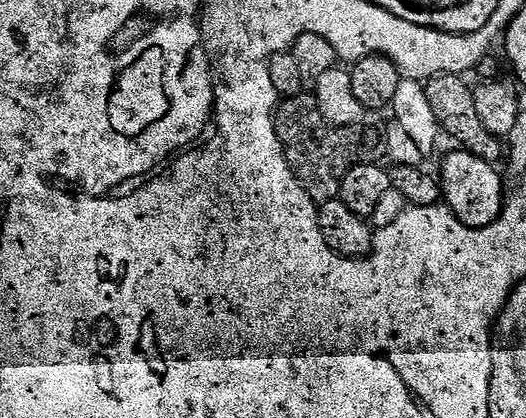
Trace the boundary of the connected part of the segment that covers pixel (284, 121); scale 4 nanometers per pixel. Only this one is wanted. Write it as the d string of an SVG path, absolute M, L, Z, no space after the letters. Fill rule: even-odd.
M300 94L284 99L275 109L275 133L279 139L282 159L291 167L295 180L316 205L334 200L339 187L353 166L376 163L383 148L383 136L367 122L333 128L323 121L314 95Z

